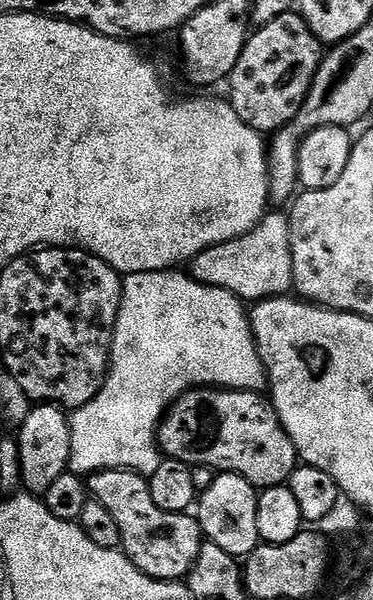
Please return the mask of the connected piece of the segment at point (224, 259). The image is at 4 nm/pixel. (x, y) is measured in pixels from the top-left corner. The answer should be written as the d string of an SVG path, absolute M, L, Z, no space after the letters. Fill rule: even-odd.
M268 212L244 237L229 239L201 251L189 263L189 276L202 285L221 287L244 303L258 303L268 297L290 294L295 276L288 214Z

